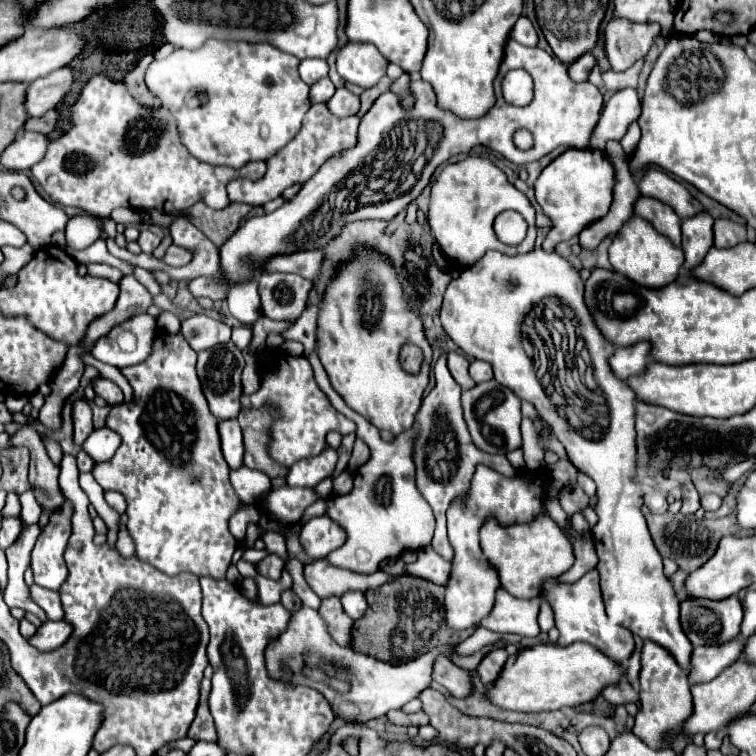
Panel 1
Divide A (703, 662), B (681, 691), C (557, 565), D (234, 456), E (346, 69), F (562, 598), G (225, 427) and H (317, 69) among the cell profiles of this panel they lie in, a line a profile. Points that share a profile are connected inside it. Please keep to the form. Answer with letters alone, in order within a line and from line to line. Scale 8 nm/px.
A
B
C
D G
E
F
H

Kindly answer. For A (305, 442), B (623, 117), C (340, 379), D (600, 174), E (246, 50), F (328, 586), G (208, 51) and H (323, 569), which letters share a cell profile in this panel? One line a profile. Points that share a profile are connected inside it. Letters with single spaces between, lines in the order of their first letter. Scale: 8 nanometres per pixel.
A
B
C
D
E G
F H

